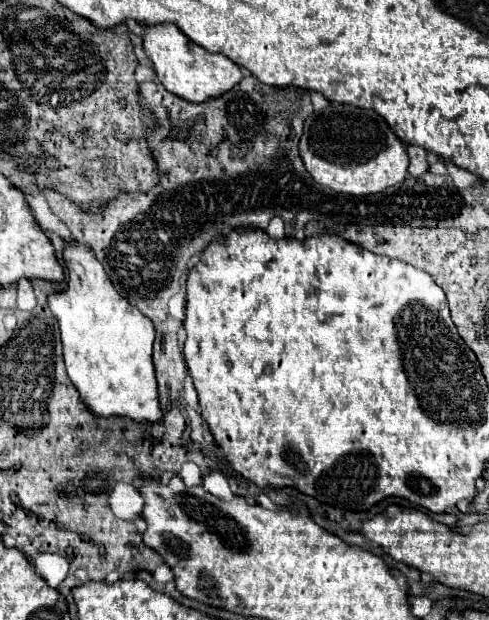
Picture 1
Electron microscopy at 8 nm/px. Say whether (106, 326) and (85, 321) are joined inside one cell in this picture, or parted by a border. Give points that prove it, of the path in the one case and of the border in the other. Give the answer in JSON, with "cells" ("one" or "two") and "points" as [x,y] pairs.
{"cells":"one","points":[[96,328]]}

